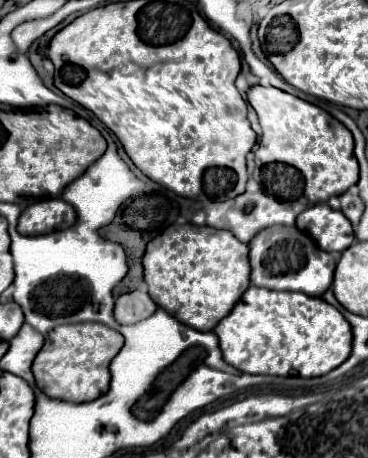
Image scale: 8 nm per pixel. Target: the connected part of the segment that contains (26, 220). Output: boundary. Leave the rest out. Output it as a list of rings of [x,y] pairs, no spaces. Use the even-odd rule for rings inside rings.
[[[47,198],[39,200],[31,206],[27,206],[19,216],[19,234],[31,236],[31,234],[47,234],[55,230],[69,228],[75,224],[77,214],[71,204],[67,204],[61,198]]]

